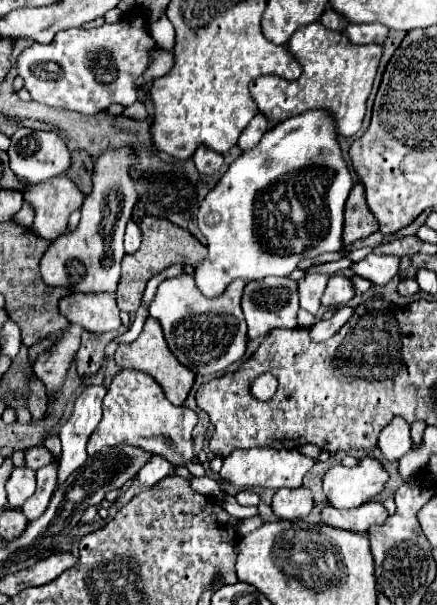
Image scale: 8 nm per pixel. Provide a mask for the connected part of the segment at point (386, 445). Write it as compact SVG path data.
M394 418L382 432L378 446L388 460L400 460L412 446L410 424L404 418Z

